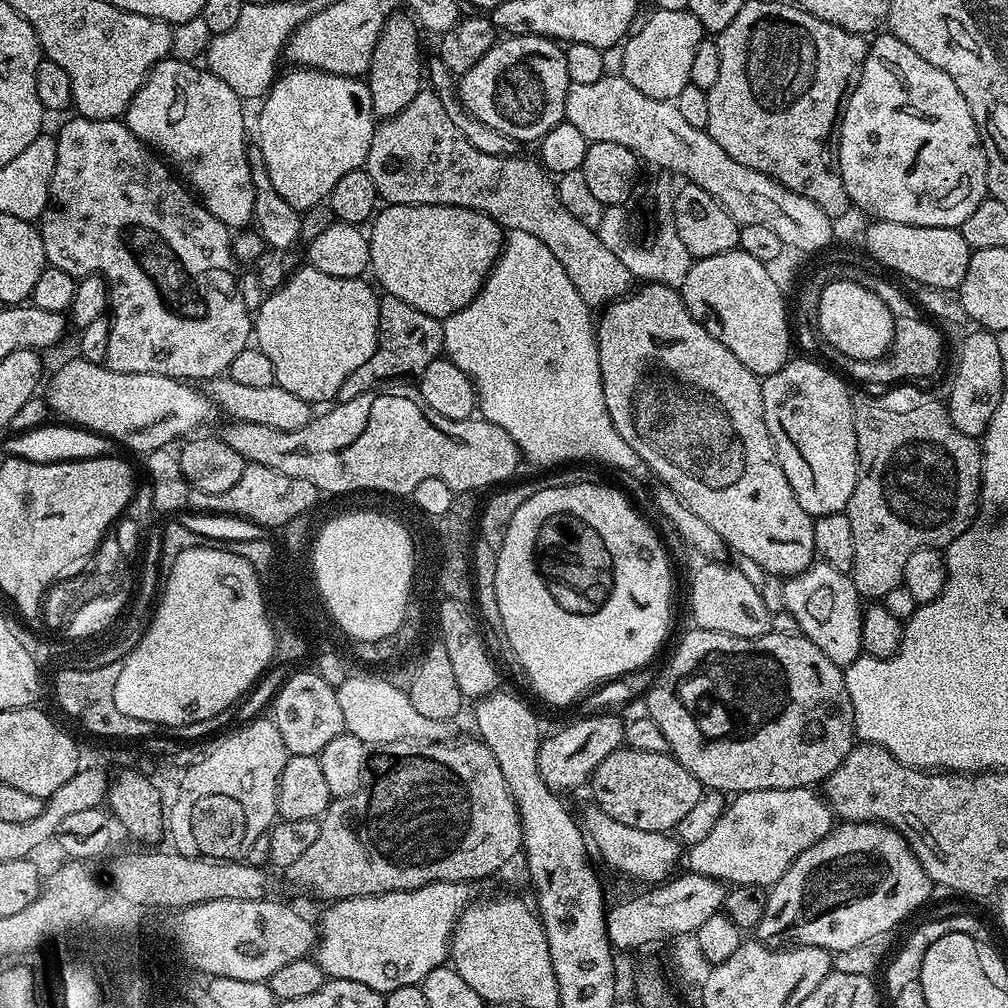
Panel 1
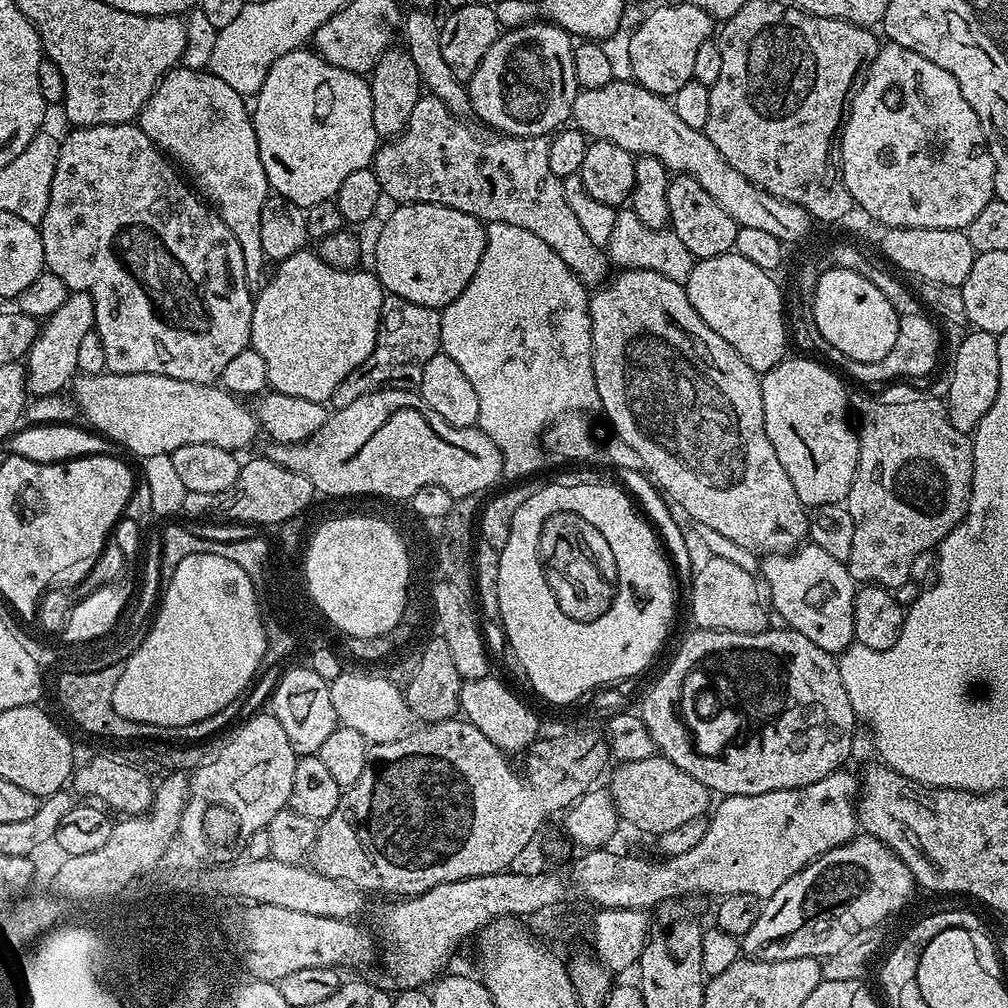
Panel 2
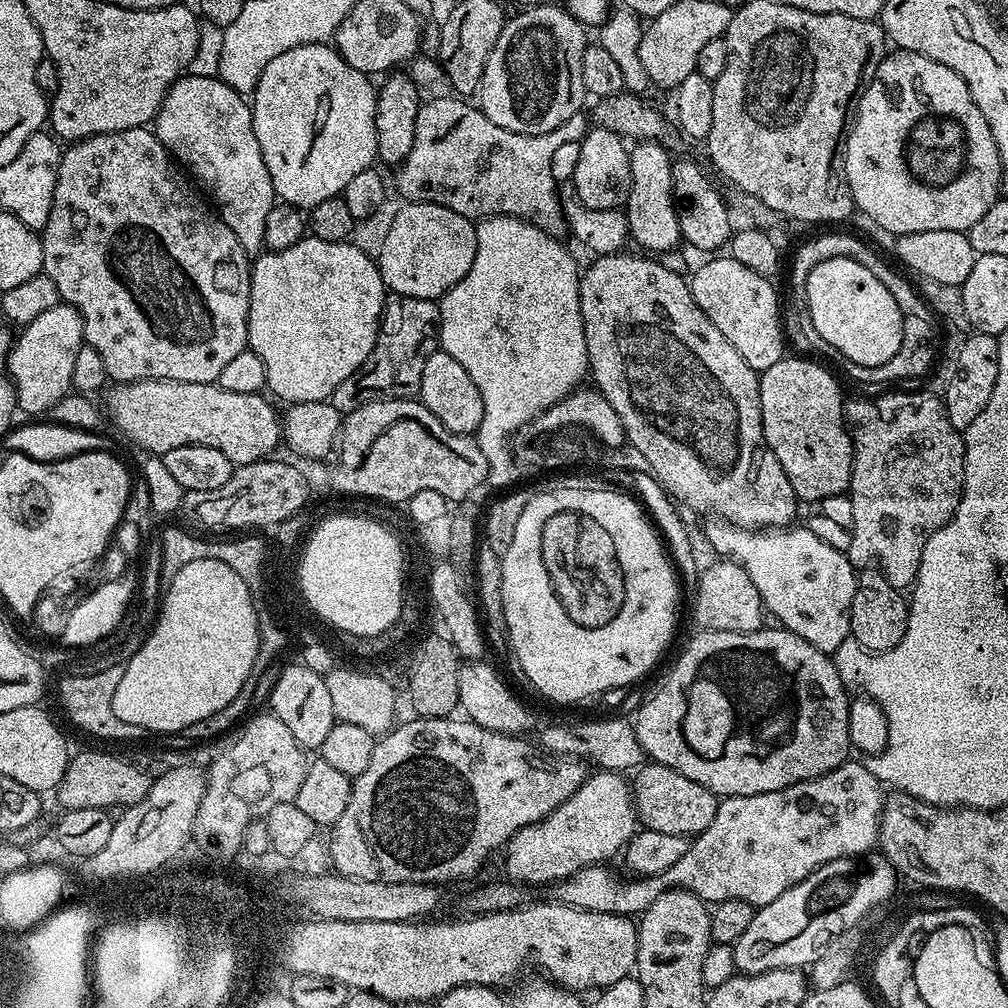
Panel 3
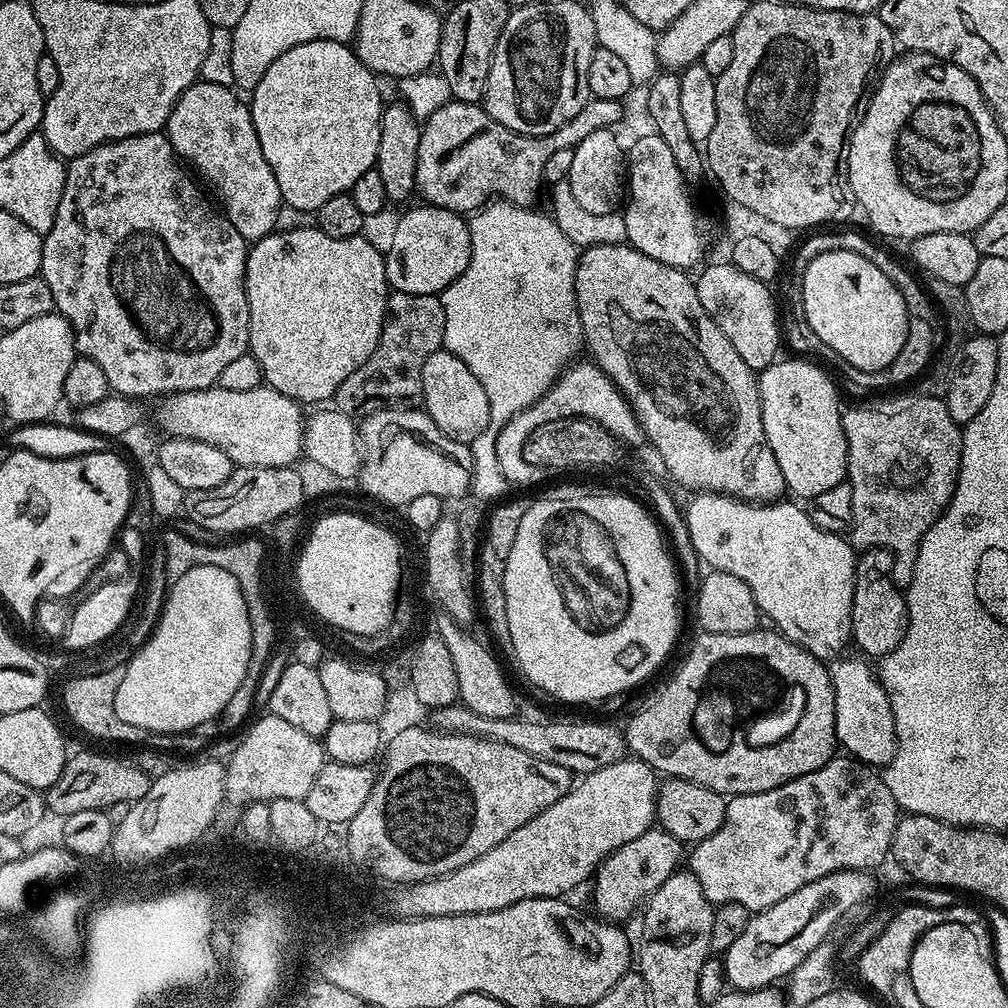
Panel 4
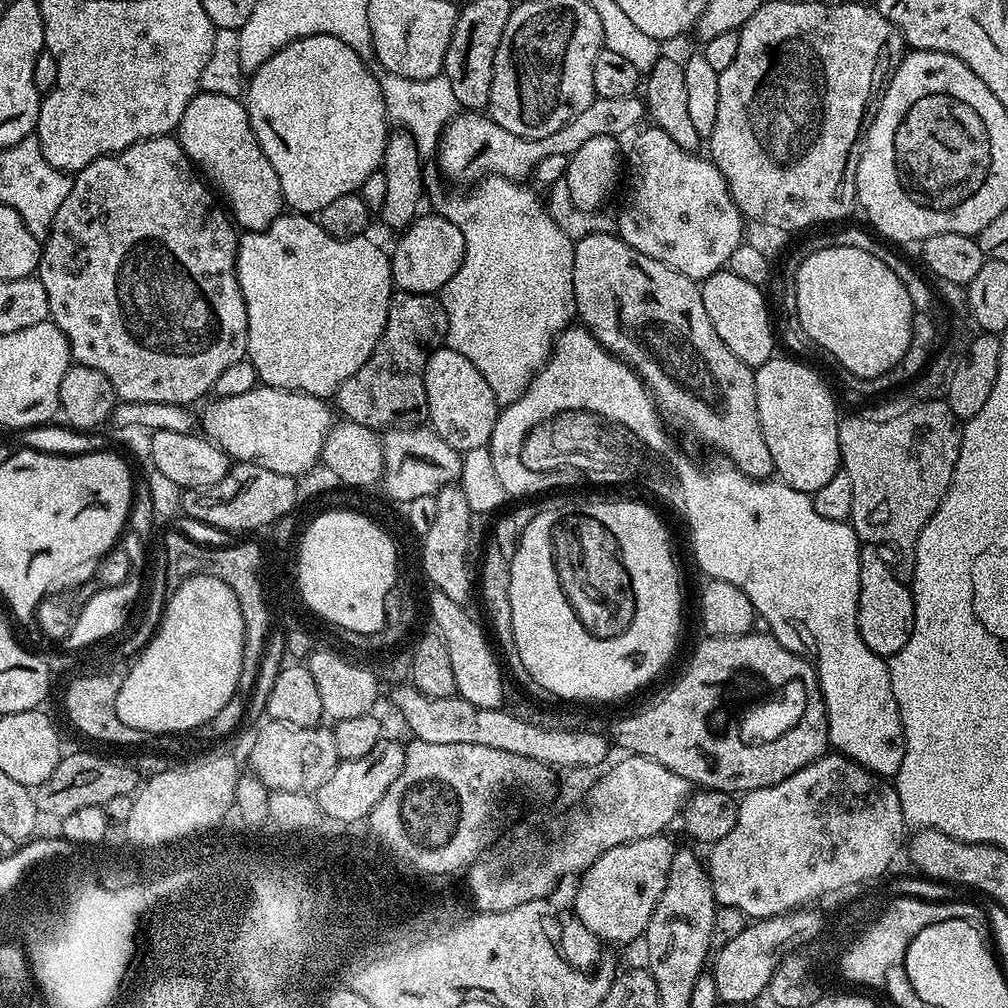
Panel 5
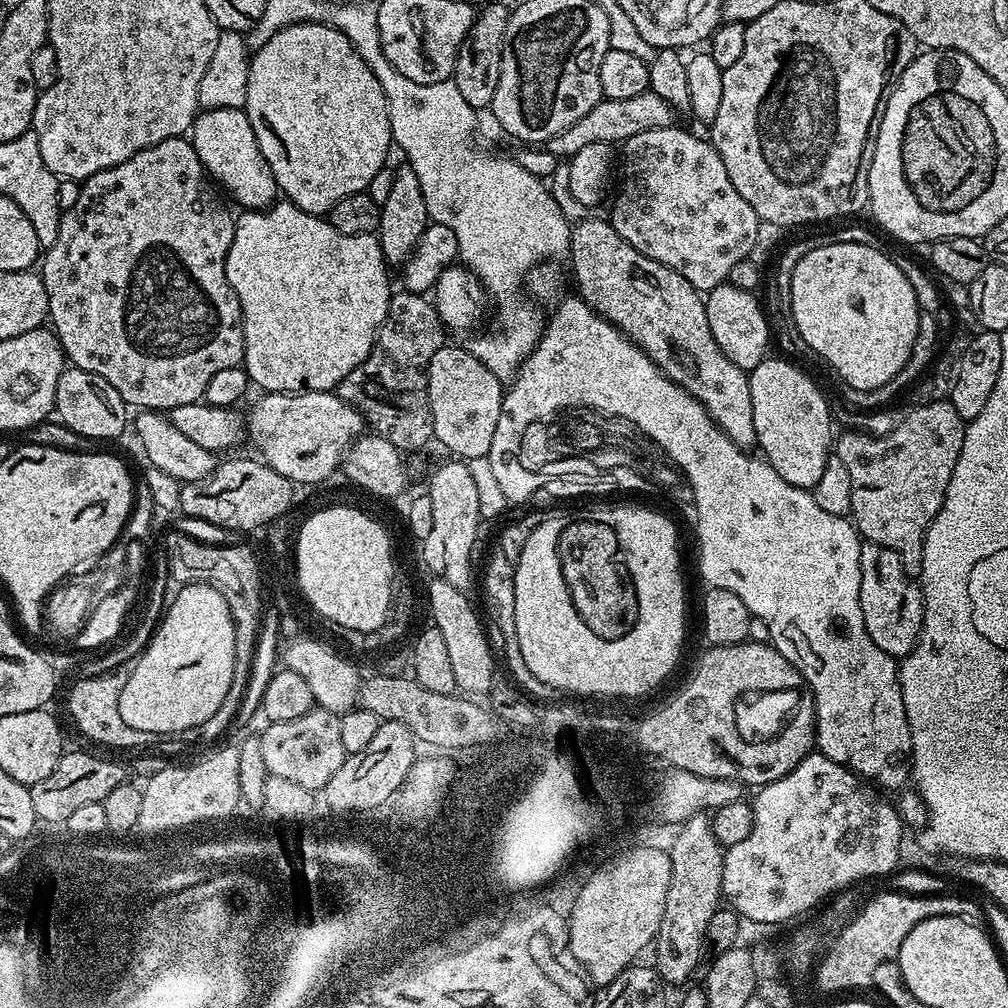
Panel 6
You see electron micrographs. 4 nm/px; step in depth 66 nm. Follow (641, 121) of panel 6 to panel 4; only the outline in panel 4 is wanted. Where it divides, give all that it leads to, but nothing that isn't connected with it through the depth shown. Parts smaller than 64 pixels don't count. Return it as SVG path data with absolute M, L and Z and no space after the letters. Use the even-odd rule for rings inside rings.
M592 98L558 130L545 136L527 136L490 118L480 104L451 99L423 121L418 142L416 192L424 195L431 207L461 214L475 213L493 197L509 200L511 204L535 205L540 187L546 184L546 158L554 150L574 149L591 131L615 129L624 116L624 106L619 100Z

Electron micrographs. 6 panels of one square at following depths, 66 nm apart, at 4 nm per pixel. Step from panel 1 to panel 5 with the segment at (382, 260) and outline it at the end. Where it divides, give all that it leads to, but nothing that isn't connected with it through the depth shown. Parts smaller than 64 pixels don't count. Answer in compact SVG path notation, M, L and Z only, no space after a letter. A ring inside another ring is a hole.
M421 214L399 233L396 249L391 249L392 282L401 292L439 293L454 278L464 261L462 230L444 216Z

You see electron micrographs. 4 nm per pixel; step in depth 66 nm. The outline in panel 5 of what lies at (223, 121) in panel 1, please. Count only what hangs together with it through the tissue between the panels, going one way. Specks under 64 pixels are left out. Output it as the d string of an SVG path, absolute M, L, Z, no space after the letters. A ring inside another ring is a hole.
M197 92L190 106L186 106L186 114L182 114L178 139L182 150L222 197L227 211L241 229L260 232L285 211L278 174L274 174L270 158L262 154L262 146L258 146L258 138L250 126L248 109L237 97Z

